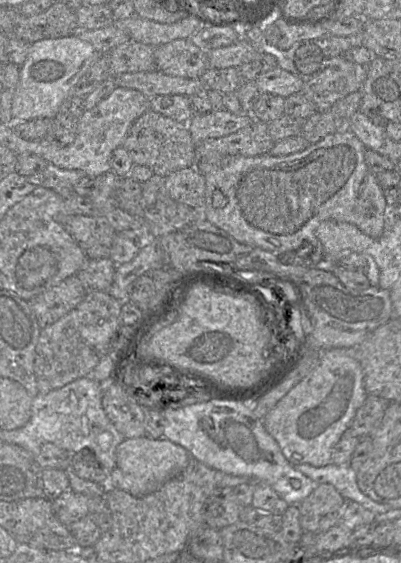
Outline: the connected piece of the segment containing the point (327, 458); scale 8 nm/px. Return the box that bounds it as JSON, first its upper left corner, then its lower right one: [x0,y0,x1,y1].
[263,349,366,466]

